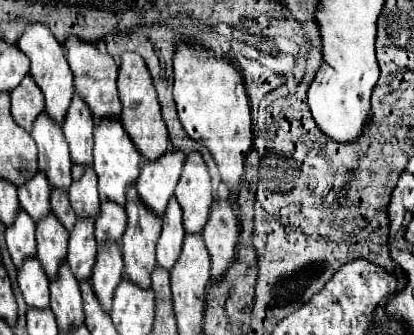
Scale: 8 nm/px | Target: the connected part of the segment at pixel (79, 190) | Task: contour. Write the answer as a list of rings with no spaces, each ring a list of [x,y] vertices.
[[[72,166],[72,186],[68,190],[68,198],[72,210],[78,218],[92,218],[96,220],[100,214],[100,196],[96,190],[94,170],[86,170],[86,166]]]

